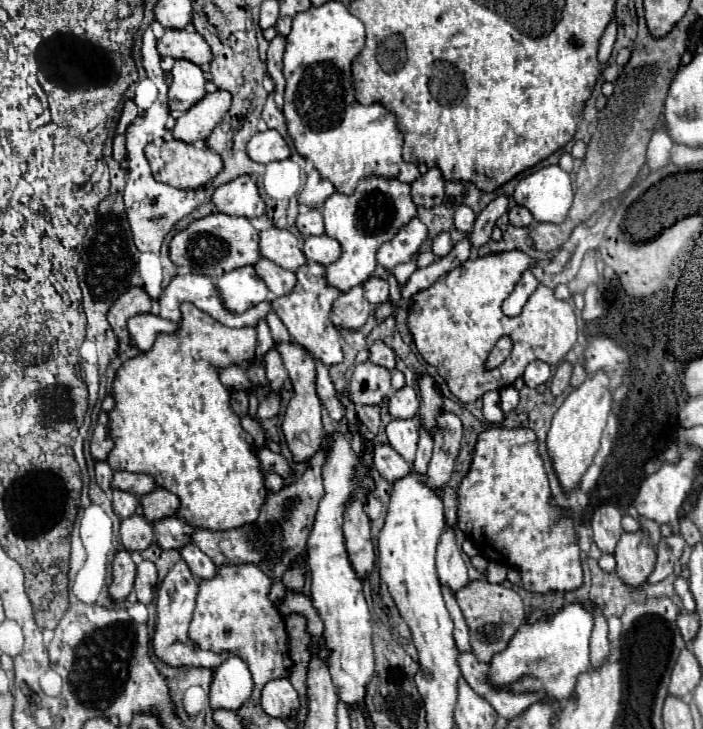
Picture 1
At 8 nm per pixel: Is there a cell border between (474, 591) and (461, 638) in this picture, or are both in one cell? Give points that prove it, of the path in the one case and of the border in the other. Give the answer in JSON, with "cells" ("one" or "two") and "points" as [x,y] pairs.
{"cells":"two","points":[[455,593],[457,604],[461,607],[467,626],[469,627],[469,636],[472,651]]}

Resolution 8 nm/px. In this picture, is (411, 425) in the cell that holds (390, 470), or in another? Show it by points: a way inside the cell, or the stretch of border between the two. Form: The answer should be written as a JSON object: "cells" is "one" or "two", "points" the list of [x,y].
{"cells":"two","points":[[389,443],[389,446],[391,446],[393,450],[396,450],[409,464],[412,464]]}

